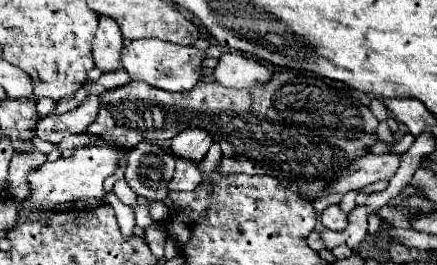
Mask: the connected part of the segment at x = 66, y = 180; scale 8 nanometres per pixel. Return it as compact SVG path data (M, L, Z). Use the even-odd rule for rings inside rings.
M98 141L98 145L92 147L80 147L74 151L70 159L60 157L54 163L44 165L44 169L38 169L28 175L26 183L30 187L28 195L20 201L20 211L18 219L26 219L34 211L44 211L44 209L56 209L58 205L64 203L76 203L84 199L102 199L104 197L104 179L110 177L118 165L118 159L126 155L124 149L118 149L114 145L108 145L106 141Z

